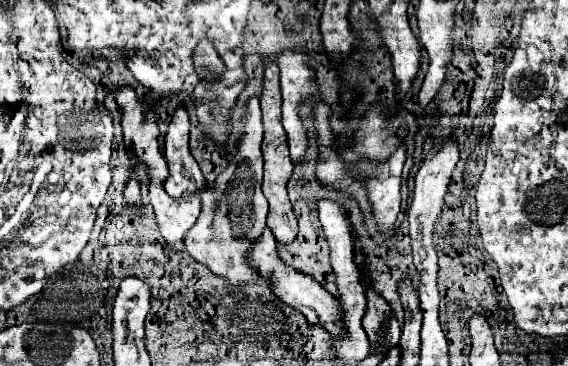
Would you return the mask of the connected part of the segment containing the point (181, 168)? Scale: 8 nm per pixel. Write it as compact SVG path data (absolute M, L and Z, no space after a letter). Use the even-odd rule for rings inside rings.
M183 106L177 108L165 136L165 158L169 164L169 178L165 190L171 196L183 196L207 186L195 158L189 152L189 114Z

